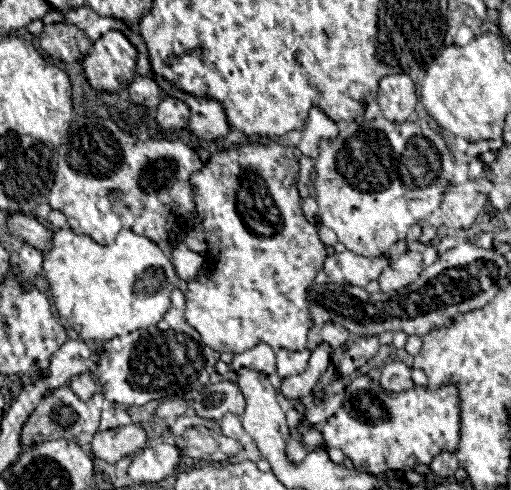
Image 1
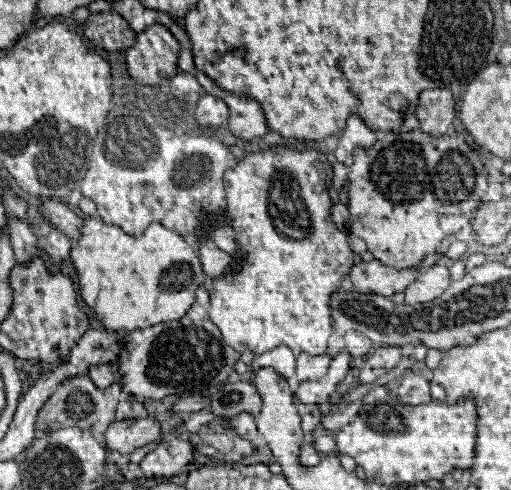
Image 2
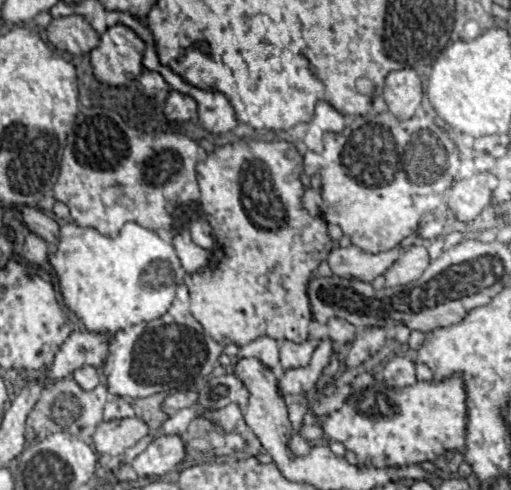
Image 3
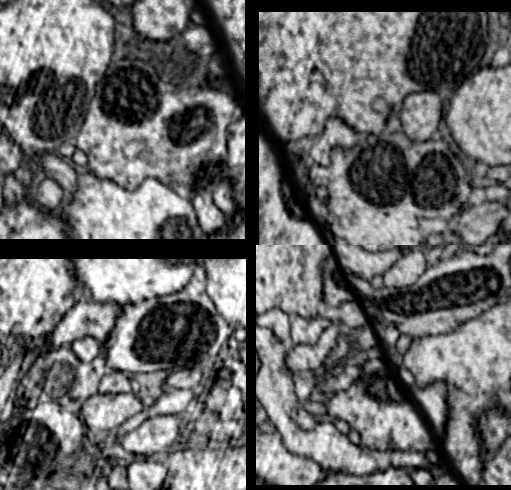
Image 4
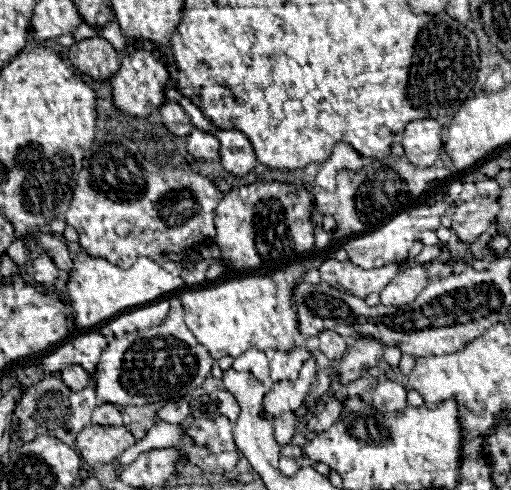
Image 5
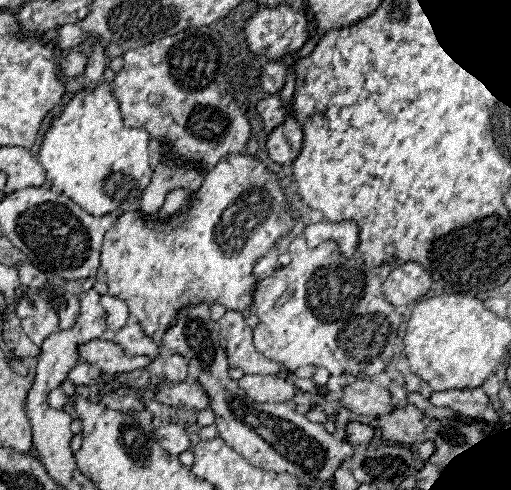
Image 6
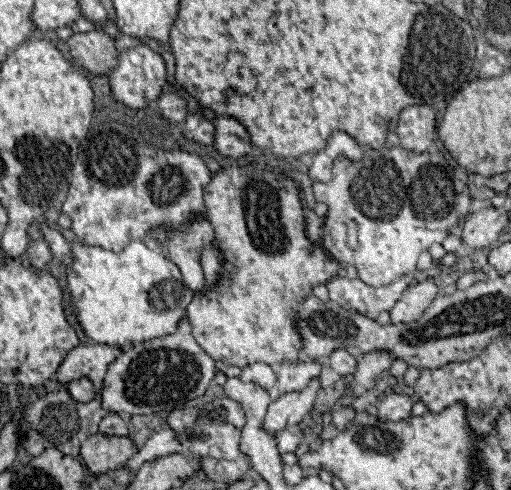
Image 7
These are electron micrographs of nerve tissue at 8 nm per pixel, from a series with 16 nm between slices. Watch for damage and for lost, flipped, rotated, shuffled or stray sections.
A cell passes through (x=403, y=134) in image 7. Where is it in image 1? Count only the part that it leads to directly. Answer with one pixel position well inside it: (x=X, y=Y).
(x=397, y=95)

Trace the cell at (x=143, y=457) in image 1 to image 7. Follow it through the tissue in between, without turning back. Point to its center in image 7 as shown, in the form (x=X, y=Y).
(x=154, y=479)

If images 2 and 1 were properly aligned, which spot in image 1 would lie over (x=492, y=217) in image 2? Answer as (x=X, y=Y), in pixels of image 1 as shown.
(x=461, y=199)

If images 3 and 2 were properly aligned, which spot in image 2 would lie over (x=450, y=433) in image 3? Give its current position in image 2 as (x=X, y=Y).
(x=461, y=454)

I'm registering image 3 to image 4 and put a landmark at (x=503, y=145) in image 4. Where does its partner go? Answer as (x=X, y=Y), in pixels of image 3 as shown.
(x=485, y=115)

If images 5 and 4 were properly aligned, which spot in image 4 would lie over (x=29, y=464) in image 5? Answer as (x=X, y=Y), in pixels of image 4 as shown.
(x=31, y=431)

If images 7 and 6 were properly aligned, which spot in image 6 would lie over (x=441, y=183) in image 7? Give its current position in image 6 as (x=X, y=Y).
(x=378, y=337)

